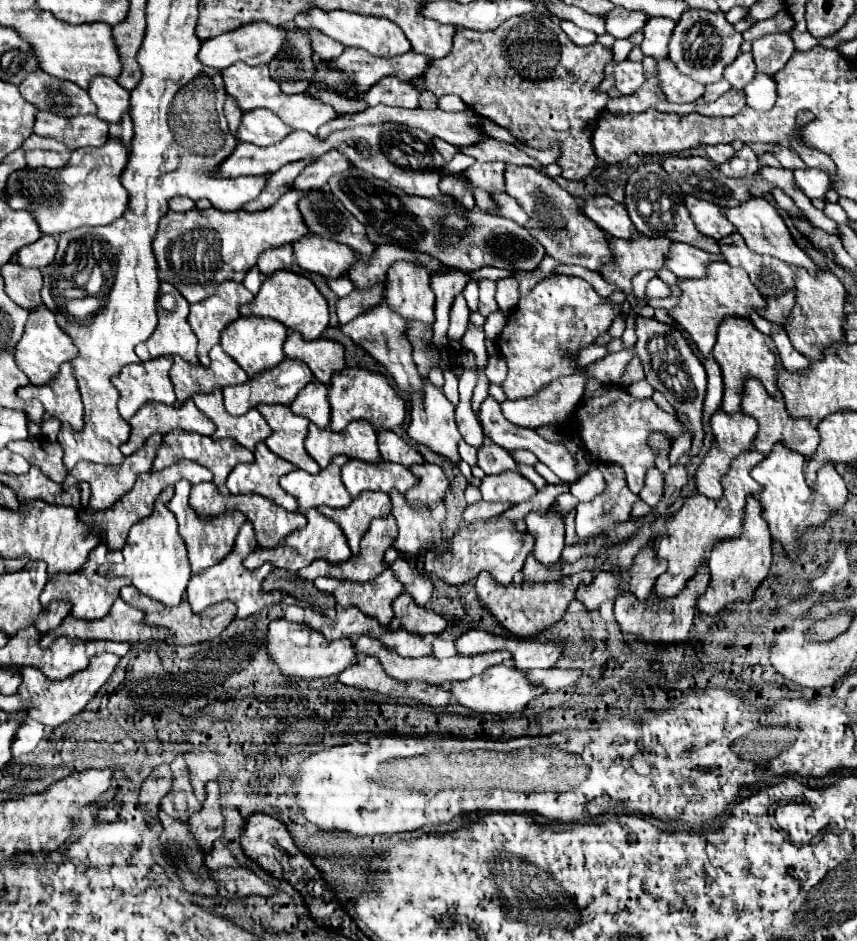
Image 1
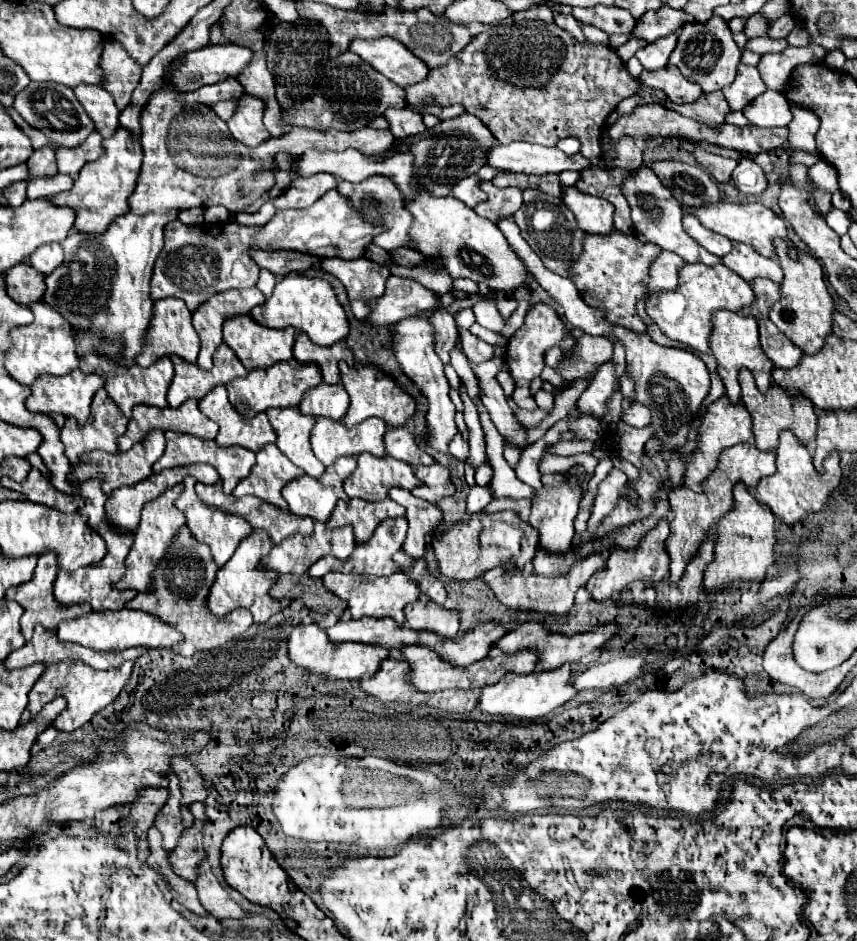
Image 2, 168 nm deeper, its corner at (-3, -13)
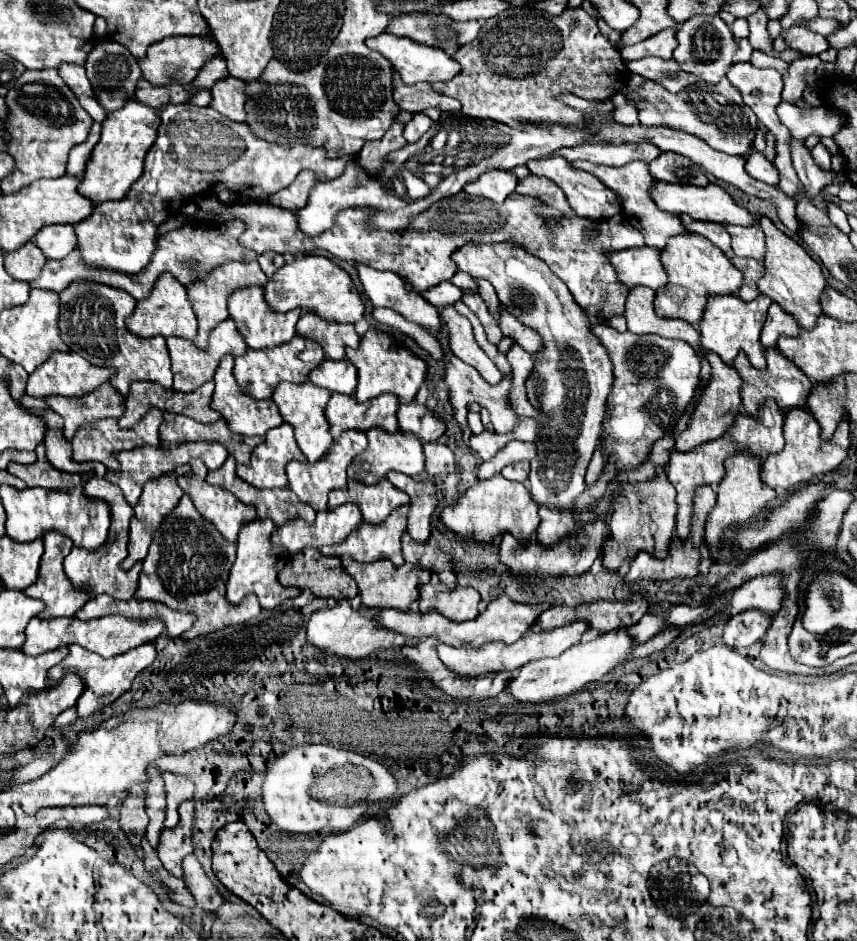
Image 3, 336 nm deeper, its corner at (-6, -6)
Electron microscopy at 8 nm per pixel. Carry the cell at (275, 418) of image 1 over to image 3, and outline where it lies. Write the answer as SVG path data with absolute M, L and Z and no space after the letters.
M309 381L301 383L301 385L279 383L279 387L275 389L275 395L273 395L273 401L277 403L283 421L293 425L297 445L309 463L317 463L333 443L329 427L327 427L327 419L323 415L323 407L327 405L329 397L331 395L327 395L327 391L319 391L319 387L311 387Z

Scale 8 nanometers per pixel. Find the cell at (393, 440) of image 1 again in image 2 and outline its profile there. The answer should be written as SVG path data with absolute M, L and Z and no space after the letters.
M398 426L396 430L388 428L384 442L386 442L388 456L402 460L402 462L408 462L410 466L418 466L418 464L428 466L434 462L434 458L416 444L416 438L408 426Z

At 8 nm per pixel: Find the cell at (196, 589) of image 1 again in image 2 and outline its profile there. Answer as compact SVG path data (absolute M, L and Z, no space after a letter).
M254 530L250 536L246 536L240 542L234 556L216 574L216 582L210 590L208 604L206 604L212 610L212 614L216 614L220 618L220 616L230 614L236 608L248 608L254 616L254 622L260 624L260 622L266 622L270 616L274 616L276 612L280 612L282 608L288 606L288 600L274 600L268 594L268 590L276 582L278 574L272 570L258 570L262 556L266 556L270 548L272 548L272 540L268 538L268 534L264 534L264 530Z

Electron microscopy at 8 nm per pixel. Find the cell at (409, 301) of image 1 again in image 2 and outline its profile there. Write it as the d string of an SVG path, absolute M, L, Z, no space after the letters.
M406 318L404 322L394 324L394 352L404 368L406 376L420 388L420 392L428 398L428 414L426 414L426 426L428 426L428 444L438 452L448 452L448 442L456 434L456 422L454 422L454 404L448 396L450 384L444 376L444 366L440 358L436 358L434 352L434 336L432 326L424 318Z

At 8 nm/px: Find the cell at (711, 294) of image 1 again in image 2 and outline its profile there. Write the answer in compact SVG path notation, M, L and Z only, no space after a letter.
M700 262L684 264L680 268L678 278L680 284L676 290L658 292L646 300L646 314L670 340L682 342L692 350L708 352L708 336L712 332L712 312L720 308L738 312L744 306L752 304L754 292L750 284L744 282L744 278L732 274L732 270L728 270L722 262L716 266L700 266Z

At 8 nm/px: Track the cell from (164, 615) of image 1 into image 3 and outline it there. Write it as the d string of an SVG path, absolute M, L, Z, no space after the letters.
M183 495L179 507L175 507L175 511L171 511L171 515L167 515L167 519L163 521L163 527L155 531L149 555L143 561L139 589L135 591L135 597L161 601L171 609L193 613L197 619L185 635L187 641L209 635L213 631L221 631L229 625L245 623L247 619L257 617L261 607L255 599L243 601L239 605L227 603L225 581L233 561L235 561L235 543L227 543L219 535L219 531L211 527L211 523L203 521L195 511L191 499Z

